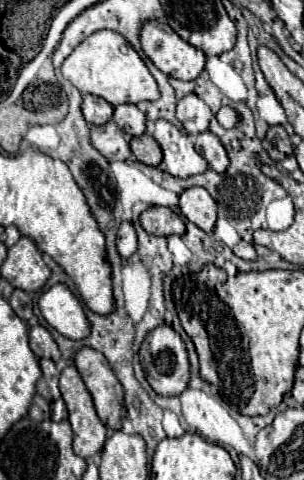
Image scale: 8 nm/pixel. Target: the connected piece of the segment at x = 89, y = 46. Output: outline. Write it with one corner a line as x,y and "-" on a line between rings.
101,29
81,41
73,53
63,61
61,73
69,79
81,93
91,93
103,97
113,107
123,103
139,103
139,101
155,101
159,99
159,87
153,79
151,71
143,63
141,55
127,45
121,33
111,29

